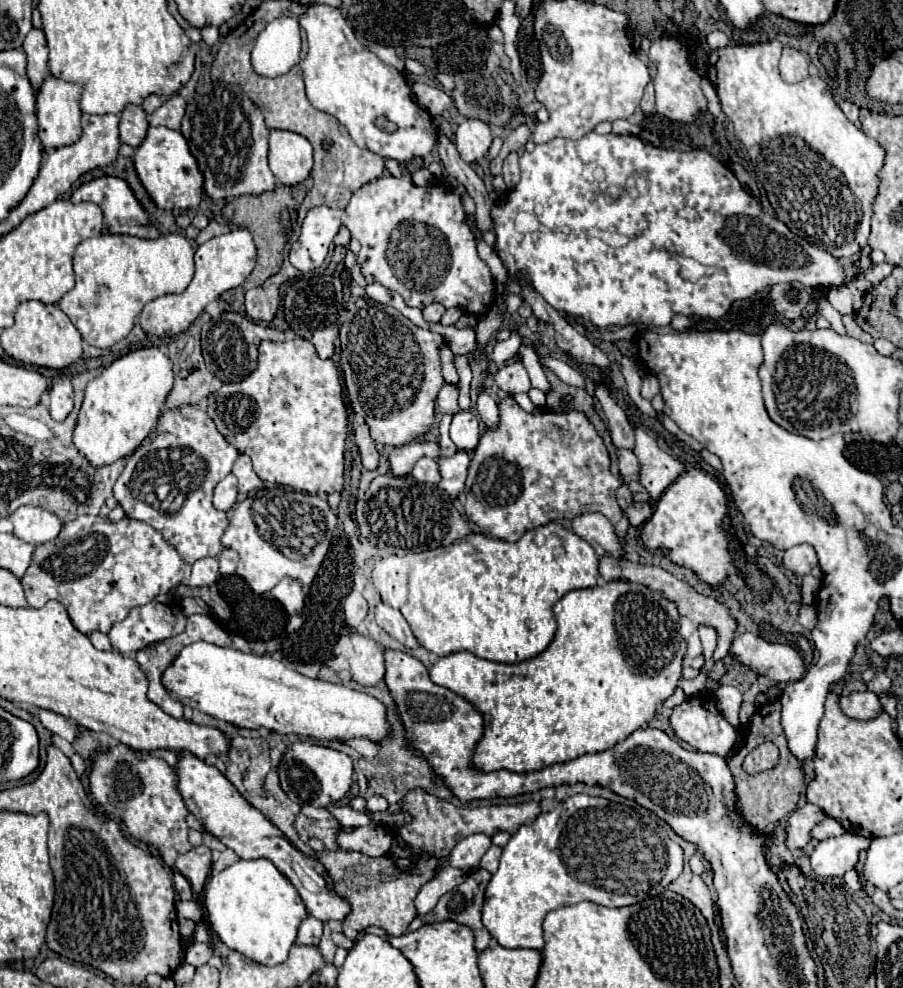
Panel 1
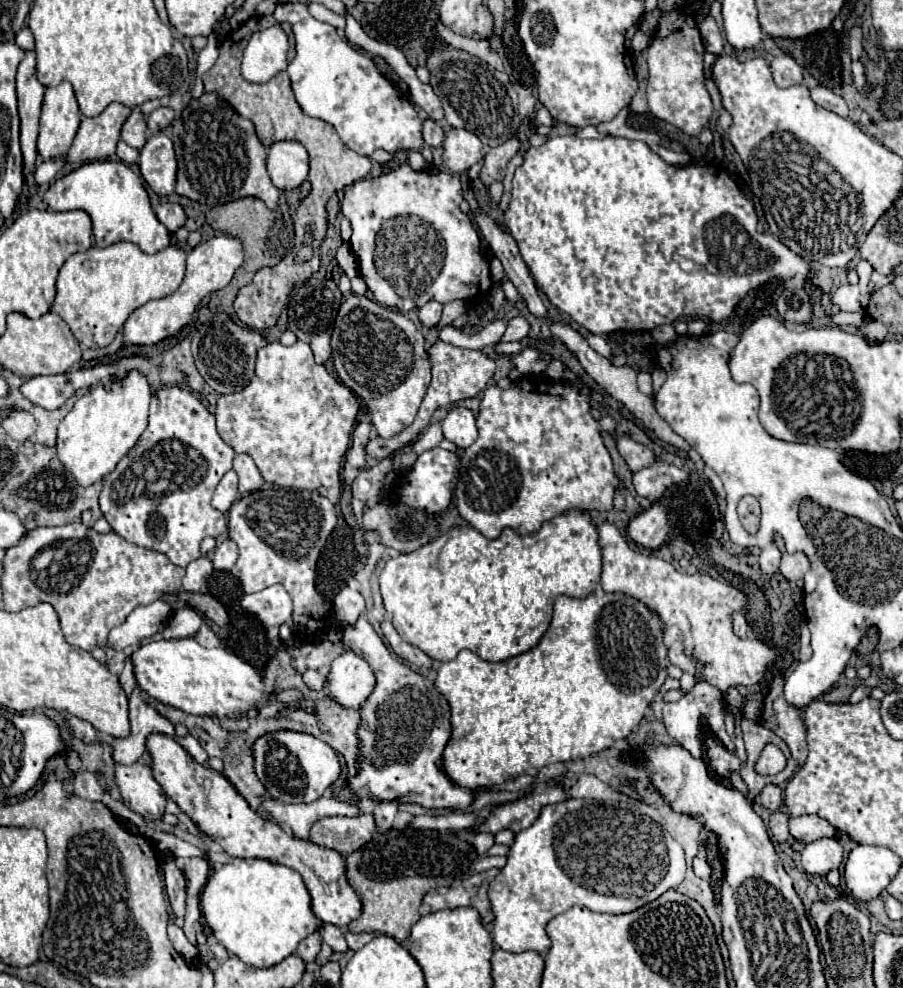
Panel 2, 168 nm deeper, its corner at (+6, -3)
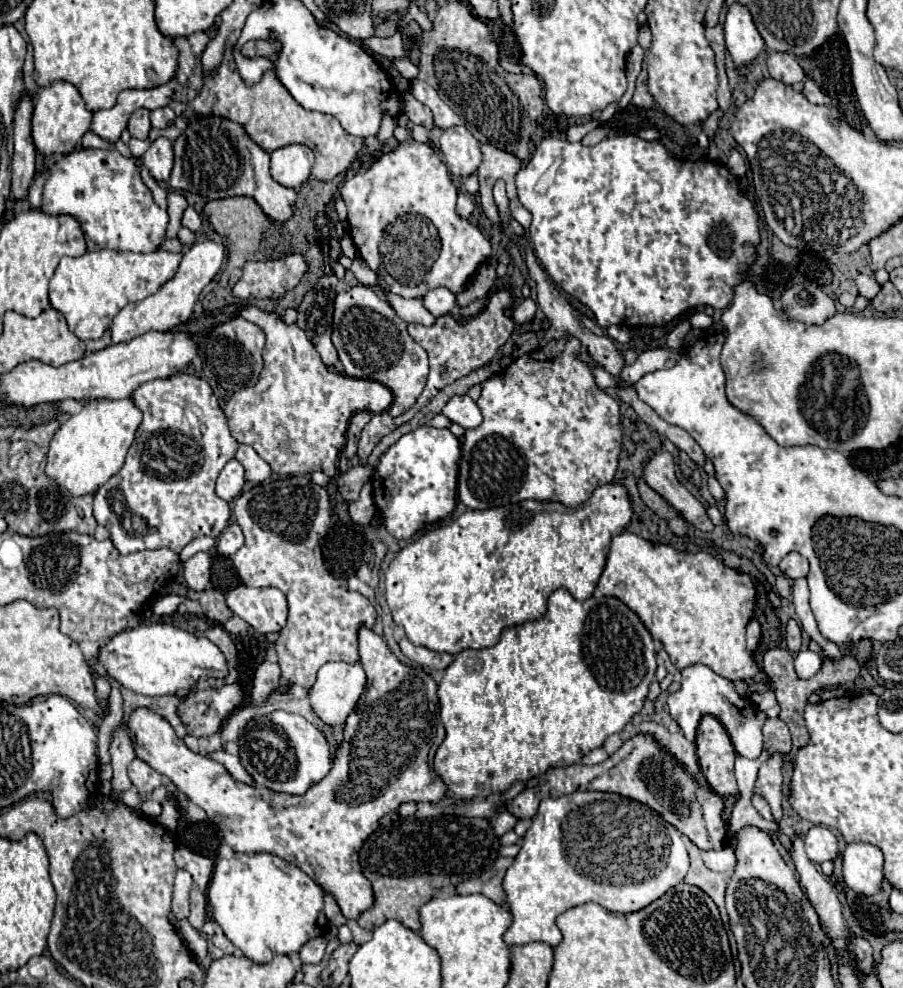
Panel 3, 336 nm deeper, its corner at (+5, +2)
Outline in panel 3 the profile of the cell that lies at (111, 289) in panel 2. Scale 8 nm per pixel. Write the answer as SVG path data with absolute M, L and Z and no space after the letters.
M98 249L80 257L64 257L50 279L50 303L66 317L70 331L78 339L100 339L120 309L124 309L128 303L154 295L176 275L180 261L182 253L170 251L132 253Z

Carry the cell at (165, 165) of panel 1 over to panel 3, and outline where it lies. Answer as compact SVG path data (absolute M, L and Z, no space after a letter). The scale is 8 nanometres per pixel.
M158 137L142 155L142 165L150 171L156 181L168 181L174 163L172 157L172 141L168 137Z

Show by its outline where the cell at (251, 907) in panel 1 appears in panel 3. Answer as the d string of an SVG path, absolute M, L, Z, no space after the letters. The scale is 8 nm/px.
M236 853L232 859L222 859L216 863L212 881L208 885L208 901L212 907L214 921L222 927L224 935L238 947L244 957L254 963L268 963L276 955L292 955L312 939L324 935L328 925L324 915L324 893L322 889L294 863L288 863L272 853Z

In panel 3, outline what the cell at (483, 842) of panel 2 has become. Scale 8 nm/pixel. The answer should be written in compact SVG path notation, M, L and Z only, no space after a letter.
M502 811L502 813L494 819L494 823L492 823L494 835L502 837L506 831L510 831L510 829L516 825L516 821L518 821L518 819L514 819L514 815L510 815L508 811Z

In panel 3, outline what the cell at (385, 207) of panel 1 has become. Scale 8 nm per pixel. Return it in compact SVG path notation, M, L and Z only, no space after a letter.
M414 139L400 143L396 151L376 159L370 169L346 179L340 195L348 207L350 237L360 257L378 275L378 285L388 293L396 293L404 299L420 299L434 287L446 287L460 293L478 267L492 255L492 247L480 229L456 213L458 189L442 163L442 157L430 145L416 143Z

